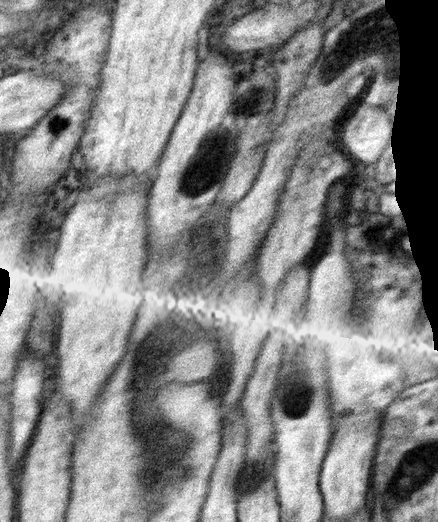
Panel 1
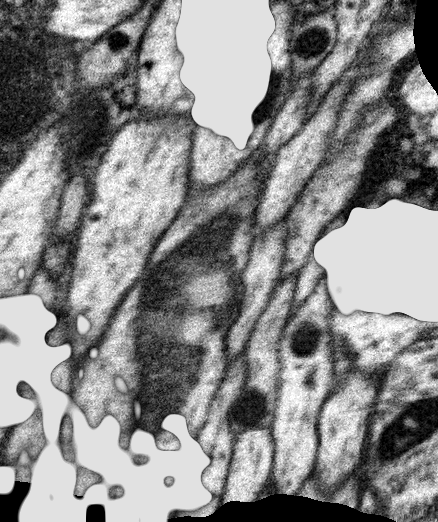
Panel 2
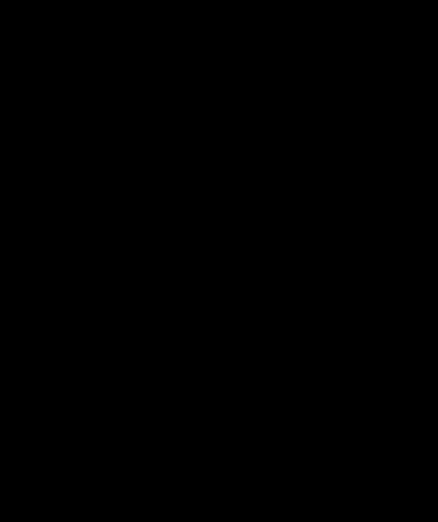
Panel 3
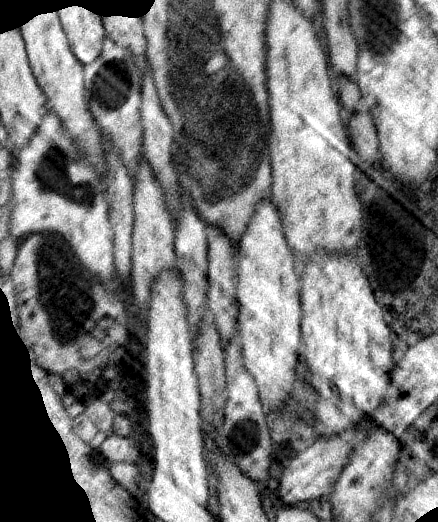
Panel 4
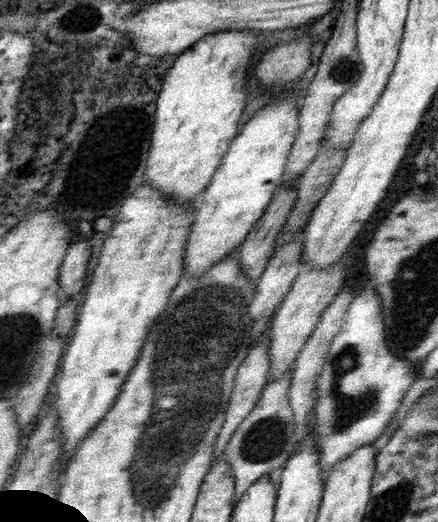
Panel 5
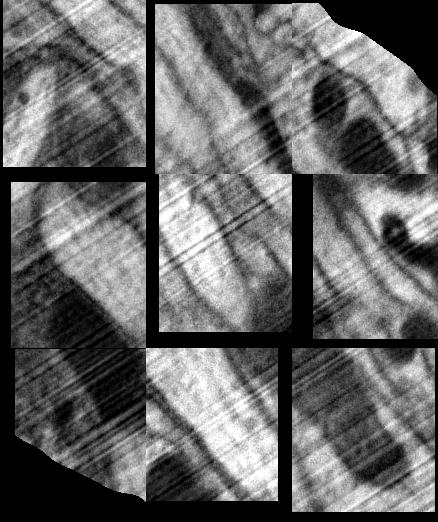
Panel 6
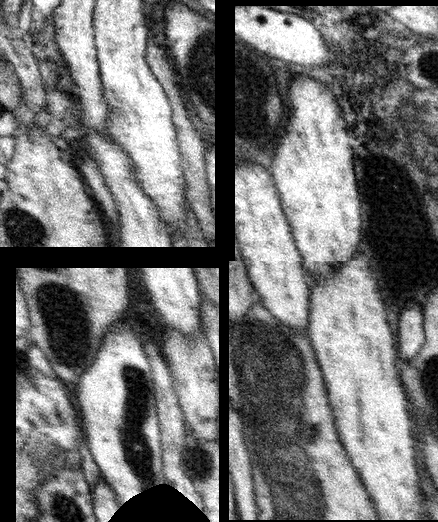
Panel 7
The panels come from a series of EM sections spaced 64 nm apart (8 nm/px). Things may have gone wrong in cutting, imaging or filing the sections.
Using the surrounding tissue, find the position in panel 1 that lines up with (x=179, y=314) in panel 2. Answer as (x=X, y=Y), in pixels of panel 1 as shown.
(x=169, y=391)

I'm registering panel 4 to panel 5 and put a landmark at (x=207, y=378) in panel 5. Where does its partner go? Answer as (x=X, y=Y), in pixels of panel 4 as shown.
(x=193, y=105)

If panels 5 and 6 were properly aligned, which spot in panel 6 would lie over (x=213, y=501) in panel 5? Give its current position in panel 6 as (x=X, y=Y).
(x=422, y=414)

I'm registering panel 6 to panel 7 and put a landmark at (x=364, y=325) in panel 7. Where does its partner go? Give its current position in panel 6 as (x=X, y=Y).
(x=180, y=380)

